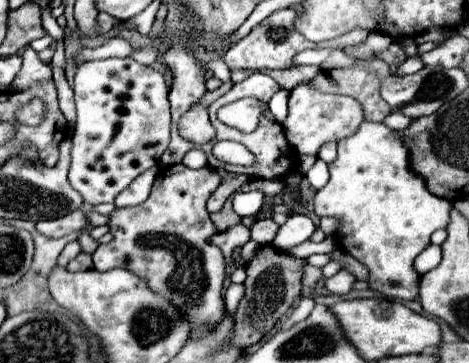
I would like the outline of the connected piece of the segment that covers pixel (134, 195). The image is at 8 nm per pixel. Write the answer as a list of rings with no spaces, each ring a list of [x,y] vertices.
[[[153,166],[153,168],[145,170],[141,176],[137,176],[137,178],[135,178],[135,180],[133,180],[133,182],[131,182],[131,184],[129,184],[129,186],[127,186],[119,196],[117,196],[115,204],[117,204],[119,208],[141,204],[141,202],[145,200],[145,196],[149,196],[157,172],[159,172],[159,168]]]

